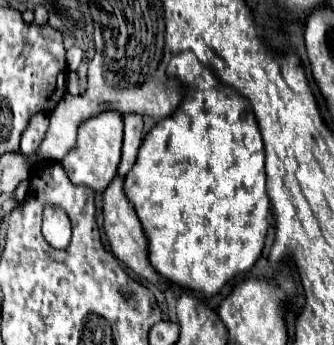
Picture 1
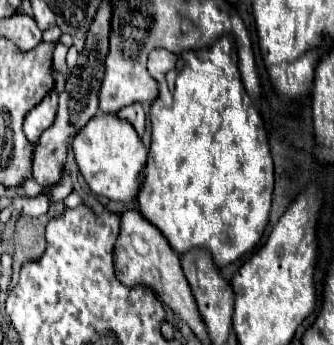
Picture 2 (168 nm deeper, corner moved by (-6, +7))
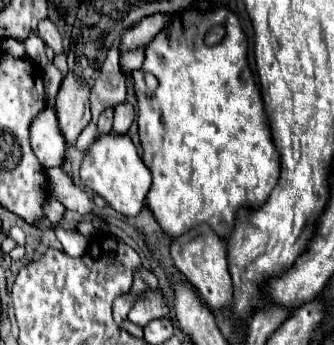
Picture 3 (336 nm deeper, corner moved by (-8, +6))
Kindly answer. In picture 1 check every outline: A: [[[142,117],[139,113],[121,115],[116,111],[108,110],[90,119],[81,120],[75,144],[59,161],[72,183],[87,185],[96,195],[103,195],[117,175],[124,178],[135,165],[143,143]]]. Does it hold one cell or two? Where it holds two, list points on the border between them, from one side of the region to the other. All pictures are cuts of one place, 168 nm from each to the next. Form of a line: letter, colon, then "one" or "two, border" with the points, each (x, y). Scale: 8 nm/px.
A: two, border (122, 115), (122, 145), (120, 162), (117, 169), (118, 174)

